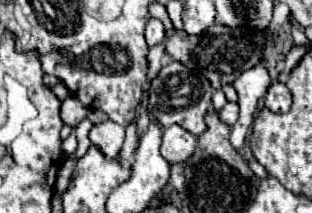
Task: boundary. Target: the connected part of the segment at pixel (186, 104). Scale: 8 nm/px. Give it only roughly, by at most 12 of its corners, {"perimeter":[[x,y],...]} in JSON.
{"perimeter":[[180,61],[148,87],[148,111],[198,137],[212,105],[210,81]]}

